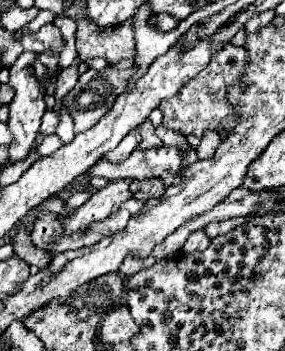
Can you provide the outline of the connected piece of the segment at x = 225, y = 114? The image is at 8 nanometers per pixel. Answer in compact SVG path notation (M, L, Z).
M234 44L224 46L220 52L214 54L210 64L206 66L206 70L202 70L202 74L198 74L198 78L192 78L186 86L182 86L182 90L178 90L174 98L160 102L160 110L164 114L162 124L174 132L194 134L198 138L202 138L204 130L230 134L230 130L238 126L238 114L228 100L228 86L238 82L238 78L242 78L244 68L246 68L244 46L234 46Z

